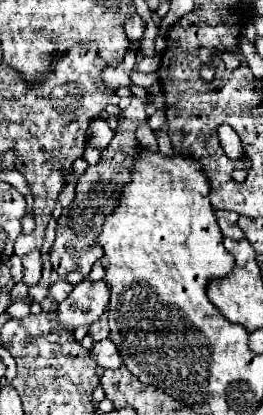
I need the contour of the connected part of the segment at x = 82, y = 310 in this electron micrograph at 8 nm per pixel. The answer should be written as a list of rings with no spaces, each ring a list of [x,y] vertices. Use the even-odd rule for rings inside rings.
[[[83,279],[57,307],[57,321],[65,329],[93,325],[109,305],[109,287],[105,281]]]

